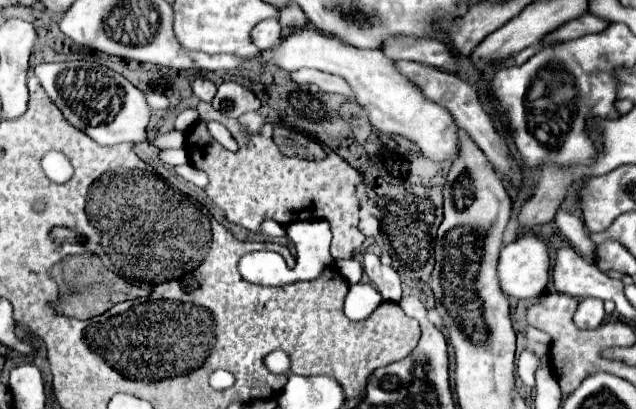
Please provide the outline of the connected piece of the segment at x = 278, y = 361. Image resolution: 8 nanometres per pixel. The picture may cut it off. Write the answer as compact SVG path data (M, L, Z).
M274 351L266 357L266 365L274 371L274 373L286 373L288 371L288 357L282 351Z

